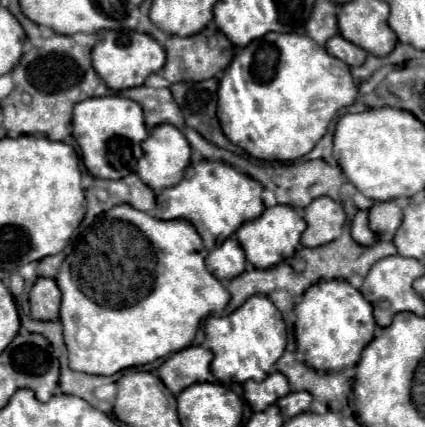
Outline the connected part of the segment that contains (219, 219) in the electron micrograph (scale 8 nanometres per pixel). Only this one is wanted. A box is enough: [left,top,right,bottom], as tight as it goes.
[154,161,264,251]

